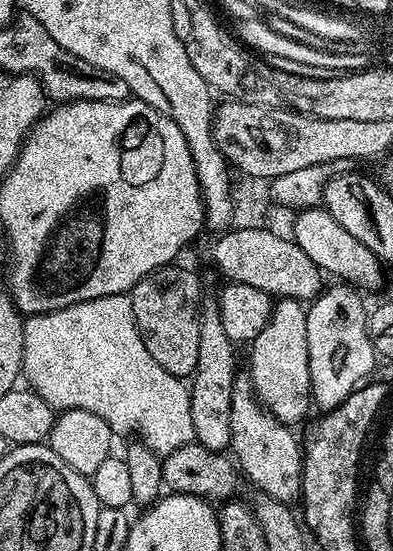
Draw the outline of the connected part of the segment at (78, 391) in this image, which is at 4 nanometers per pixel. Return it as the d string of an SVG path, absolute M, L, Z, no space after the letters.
M110 294L108 297L94 298L88 302L78 302L76 305L66 306L64 309L49 311L46 314L30 315L23 320L22 336L24 337L24 353L22 354L22 375L27 379L29 388L37 392L55 411L70 410L72 408L88 409L108 422L110 430L115 434L136 431L139 440L146 443L157 455L164 457L182 444L195 440L192 426L191 399L189 386L177 375L168 373L152 358L152 353L144 346L143 338L135 325L135 315L132 313L132 303L129 294Z

